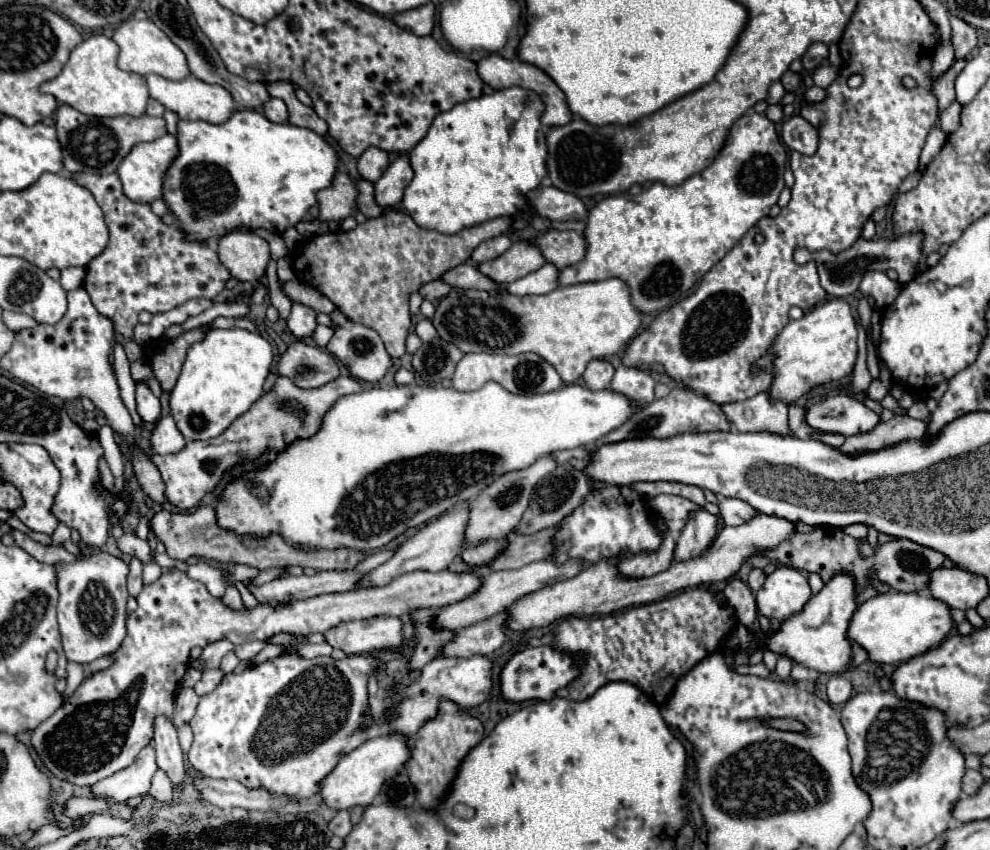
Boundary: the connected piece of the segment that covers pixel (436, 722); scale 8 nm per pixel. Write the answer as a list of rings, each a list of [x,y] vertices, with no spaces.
[[[441,699],[437,715],[433,719],[427,719],[423,727],[415,733],[413,741],[407,739],[409,747],[409,761],[405,765],[405,771],[415,787],[415,799],[423,809],[435,809],[443,793],[453,781],[453,775],[461,763],[461,759],[467,755],[471,747],[475,747],[483,739],[483,725],[479,719],[467,715],[457,703],[449,699]]]

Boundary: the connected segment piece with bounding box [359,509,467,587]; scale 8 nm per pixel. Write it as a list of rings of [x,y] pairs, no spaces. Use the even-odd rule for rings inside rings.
[[[459,509],[459,511],[451,511],[445,513],[433,521],[429,521],[425,527],[421,527],[415,535],[407,537],[395,551],[395,555],[379,565],[377,569],[365,573],[359,581],[359,587],[383,587],[387,583],[391,583],[395,577],[411,573],[411,571],[443,571],[449,567],[449,563],[453,561],[453,557],[457,555],[461,543],[463,543],[463,529],[465,529],[465,519],[467,519],[467,509]]]

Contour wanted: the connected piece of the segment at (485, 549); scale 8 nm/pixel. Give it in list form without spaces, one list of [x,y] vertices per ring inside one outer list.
[[[499,539],[493,543],[483,543],[483,545],[477,545],[471,549],[463,549],[459,555],[469,565],[483,565],[483,563],[489,563],[503,547],[505,547],[505,539]]]

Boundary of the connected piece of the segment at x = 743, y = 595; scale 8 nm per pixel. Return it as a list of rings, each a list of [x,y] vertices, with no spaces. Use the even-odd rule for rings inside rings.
[[[732,579],[727,582],[723,593],[727,597],[727,603],[735,611],[737,621],[743,623],[745,627],[749,627],[755,621],[755,617],[757,617],[755,595],[751,593],[751,589],[743,581]]]

